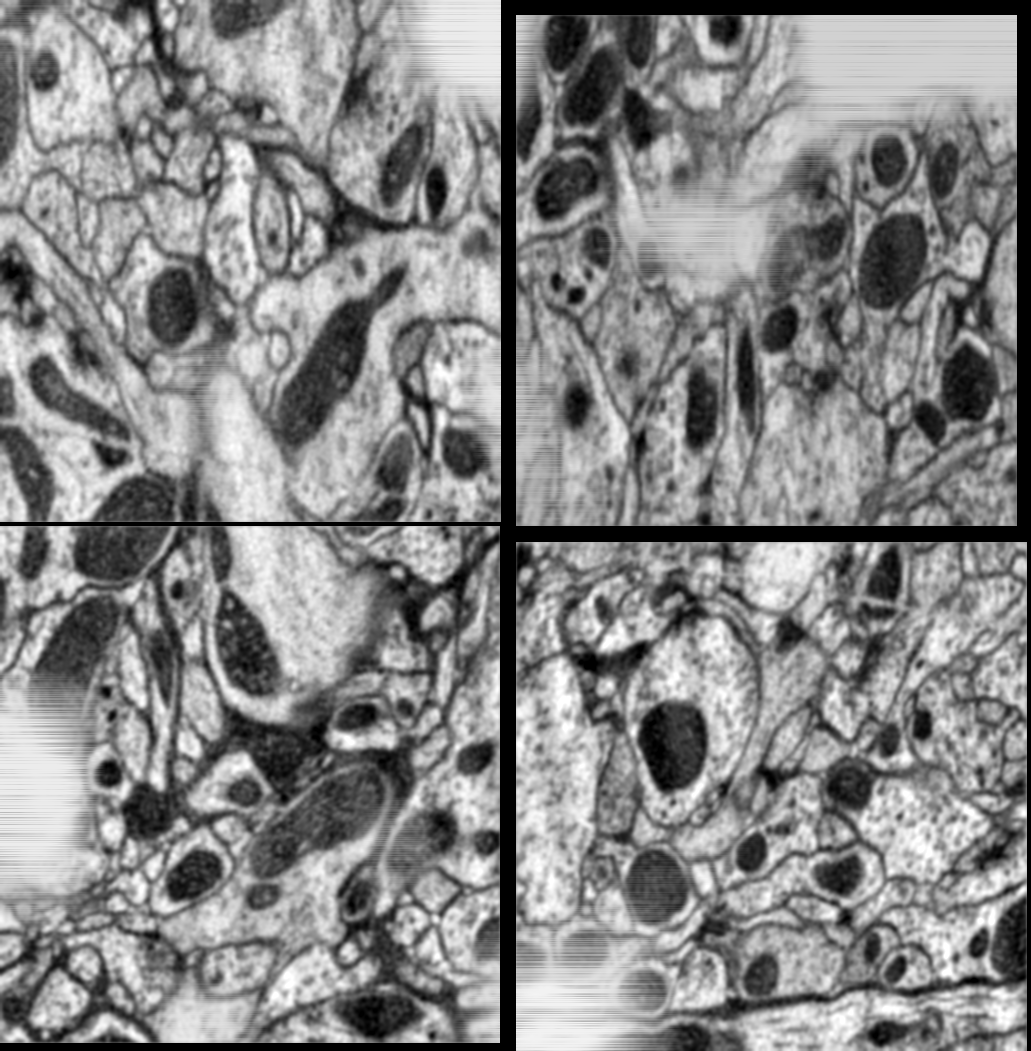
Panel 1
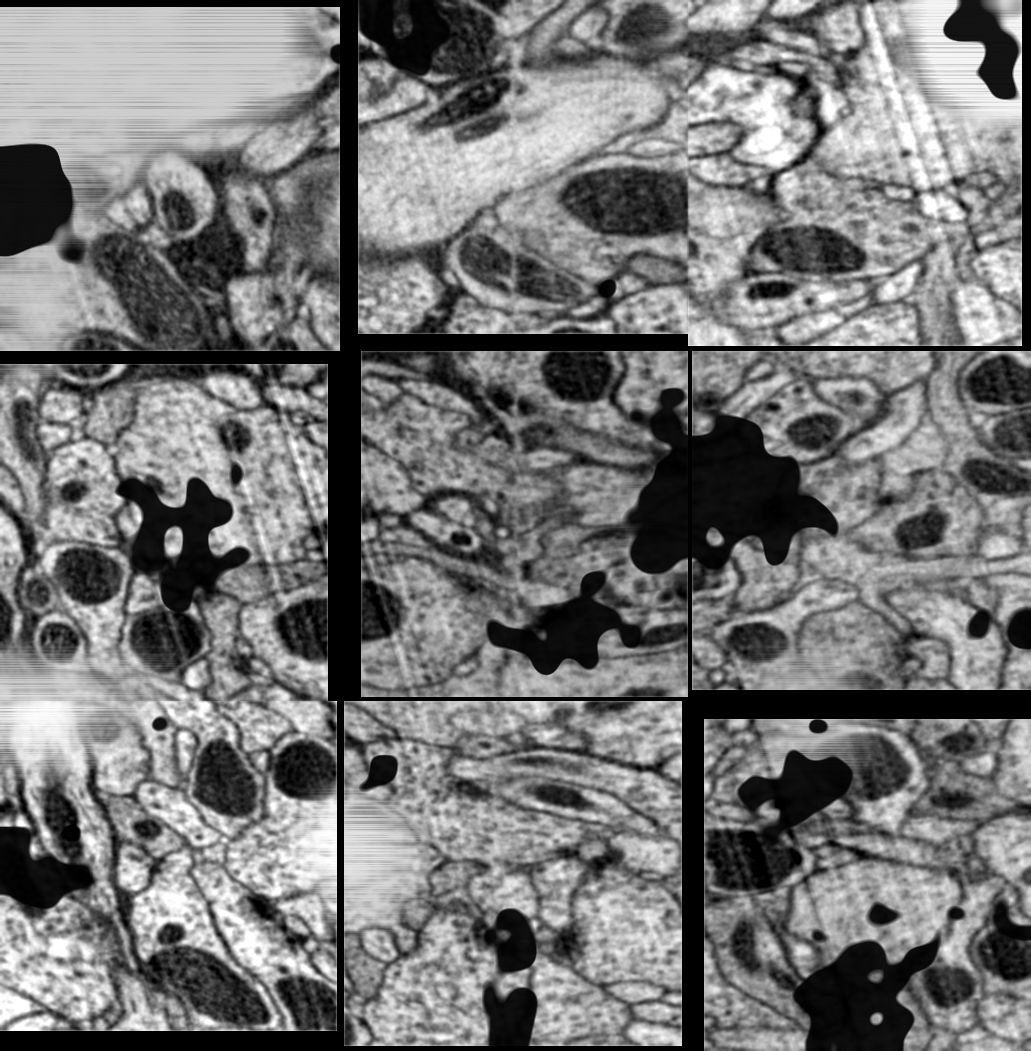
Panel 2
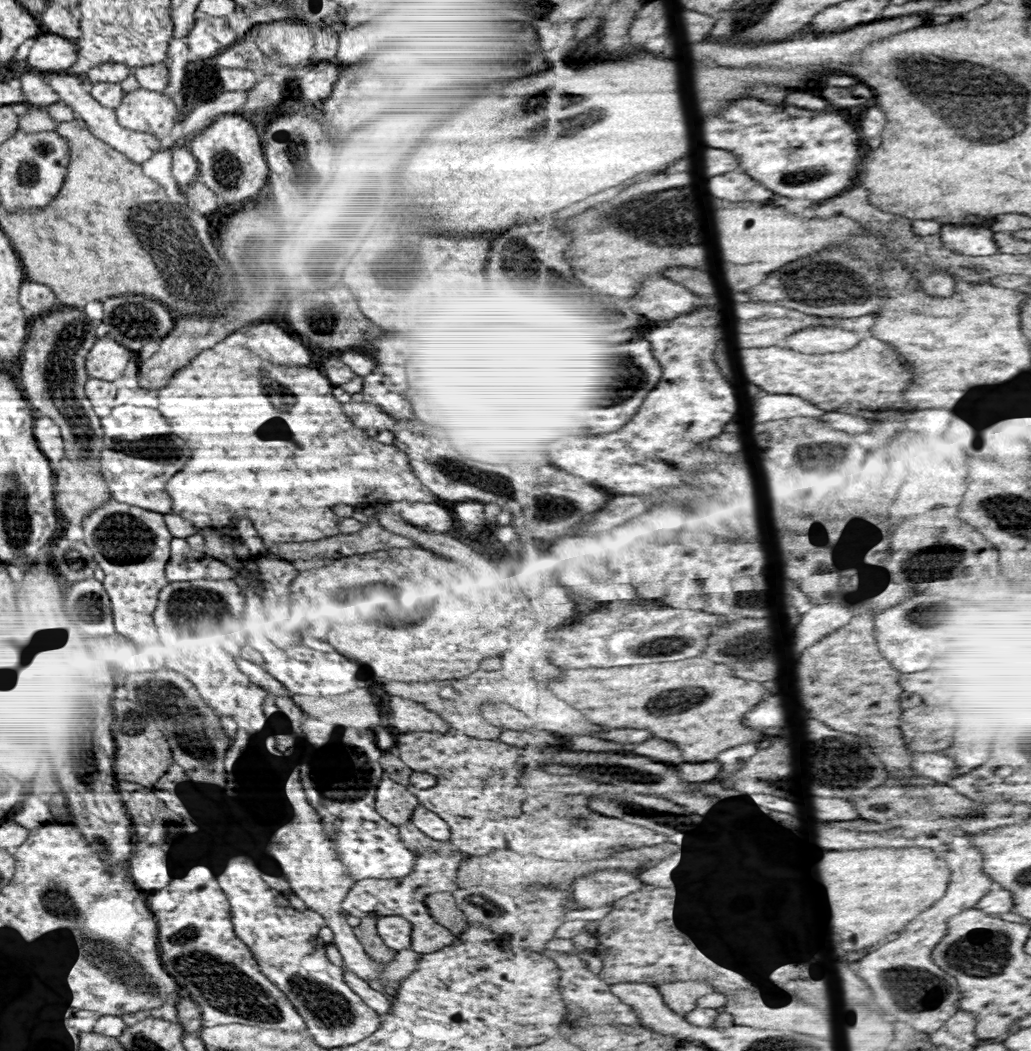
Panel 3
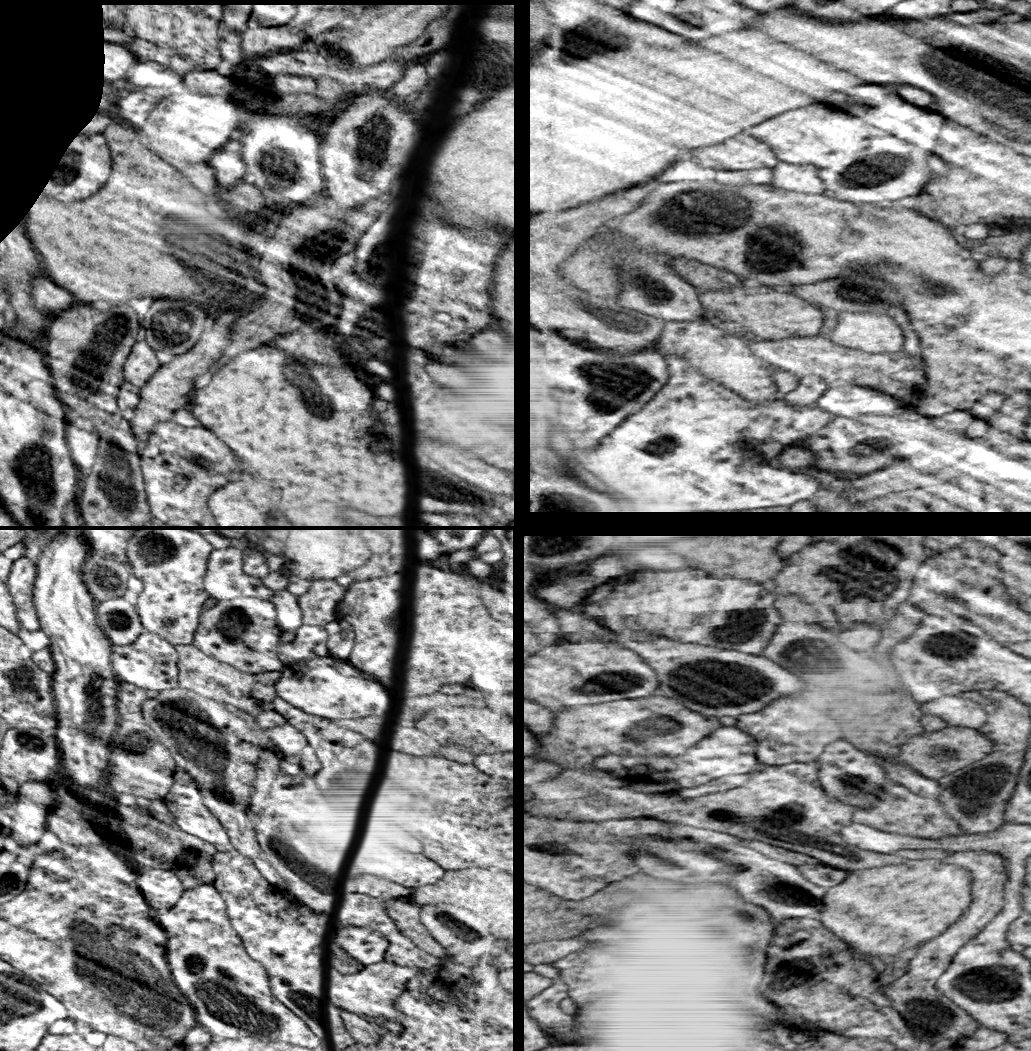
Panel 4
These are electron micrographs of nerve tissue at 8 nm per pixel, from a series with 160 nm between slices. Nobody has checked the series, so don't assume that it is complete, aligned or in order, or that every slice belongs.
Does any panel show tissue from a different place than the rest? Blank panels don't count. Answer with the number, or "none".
none

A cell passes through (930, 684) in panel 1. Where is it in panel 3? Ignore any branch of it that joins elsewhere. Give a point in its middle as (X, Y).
(433, 873)

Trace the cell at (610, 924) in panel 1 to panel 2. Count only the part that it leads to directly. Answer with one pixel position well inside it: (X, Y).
(143, 595)

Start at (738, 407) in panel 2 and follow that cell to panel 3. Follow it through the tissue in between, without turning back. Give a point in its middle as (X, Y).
(773, 407)

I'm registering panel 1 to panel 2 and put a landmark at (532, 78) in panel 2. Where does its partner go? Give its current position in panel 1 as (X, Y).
(187, 437)

